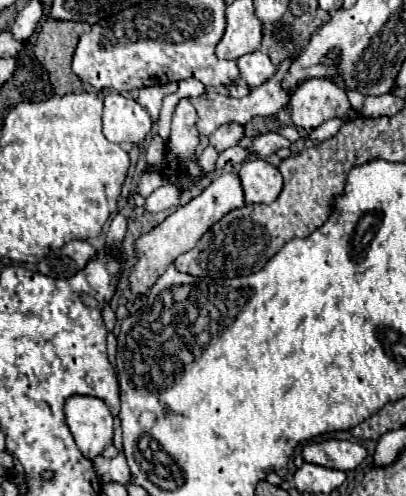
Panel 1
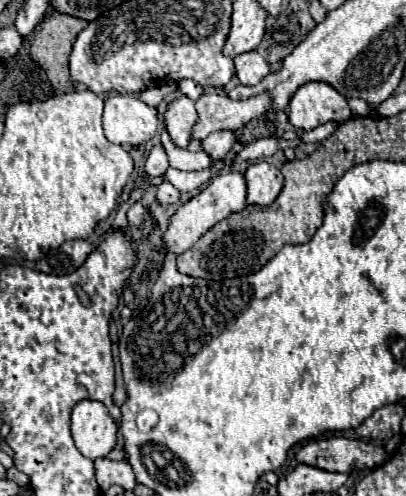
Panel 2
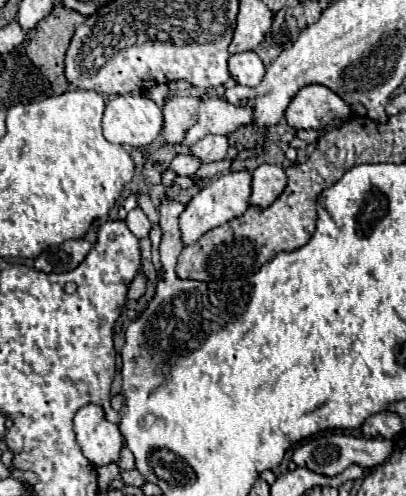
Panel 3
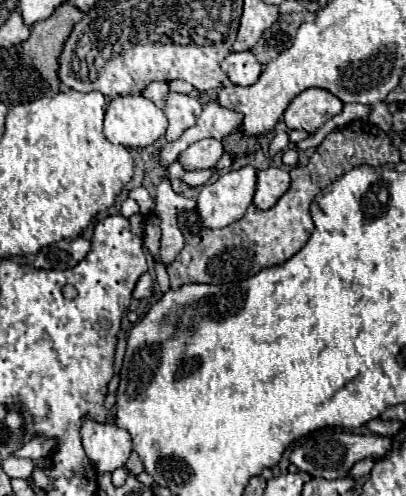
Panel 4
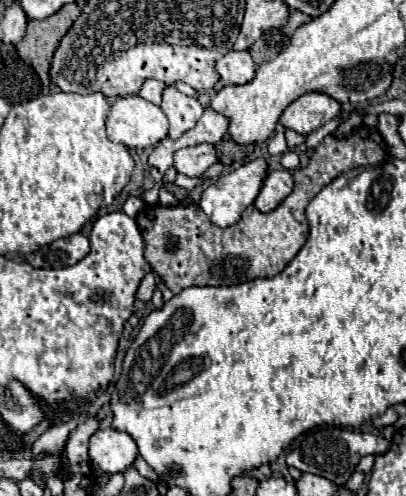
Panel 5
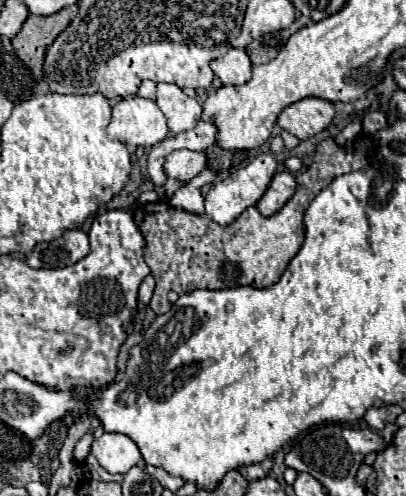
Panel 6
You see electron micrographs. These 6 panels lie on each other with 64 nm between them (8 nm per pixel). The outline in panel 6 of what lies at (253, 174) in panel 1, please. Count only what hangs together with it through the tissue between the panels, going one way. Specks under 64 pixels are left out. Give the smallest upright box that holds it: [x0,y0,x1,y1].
[256,172,296,216]

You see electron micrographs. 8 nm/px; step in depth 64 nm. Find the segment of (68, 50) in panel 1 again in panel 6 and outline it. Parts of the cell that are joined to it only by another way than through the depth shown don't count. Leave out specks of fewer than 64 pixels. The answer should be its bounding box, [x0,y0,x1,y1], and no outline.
[12,6,78,78]

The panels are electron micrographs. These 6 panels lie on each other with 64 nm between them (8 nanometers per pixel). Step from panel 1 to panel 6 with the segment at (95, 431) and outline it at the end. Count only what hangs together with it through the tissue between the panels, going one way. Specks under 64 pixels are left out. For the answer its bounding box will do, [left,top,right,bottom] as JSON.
[92,432,142,474]

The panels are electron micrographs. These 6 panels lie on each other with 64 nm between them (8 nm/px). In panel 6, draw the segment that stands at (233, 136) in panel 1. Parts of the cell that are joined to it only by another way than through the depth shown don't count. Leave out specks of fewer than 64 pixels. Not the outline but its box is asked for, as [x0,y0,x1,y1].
[164,150,206,182]

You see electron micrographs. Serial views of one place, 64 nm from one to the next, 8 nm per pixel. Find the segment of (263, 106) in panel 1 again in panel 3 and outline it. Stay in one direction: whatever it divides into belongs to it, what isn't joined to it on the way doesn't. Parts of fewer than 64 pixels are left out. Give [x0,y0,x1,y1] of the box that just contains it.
[182,98,252,148]

